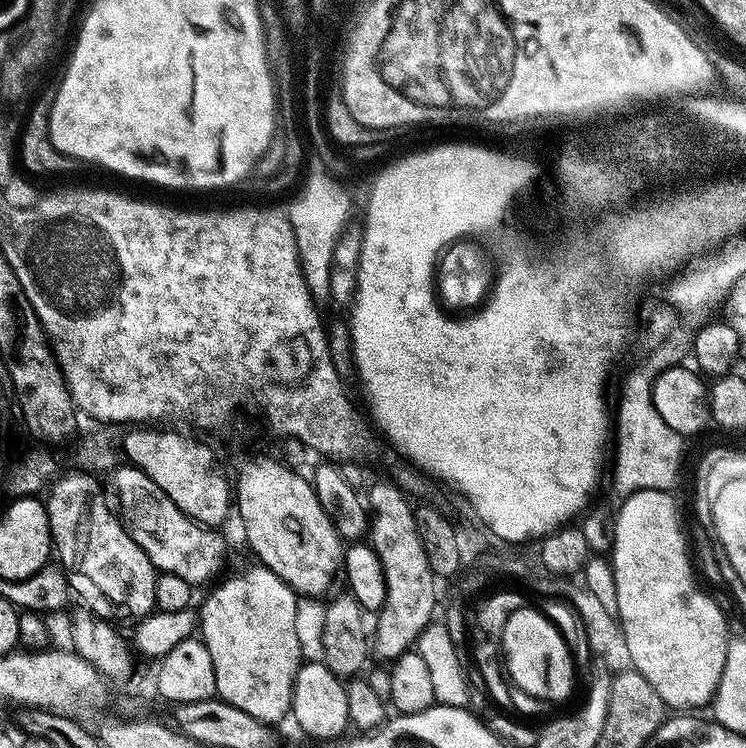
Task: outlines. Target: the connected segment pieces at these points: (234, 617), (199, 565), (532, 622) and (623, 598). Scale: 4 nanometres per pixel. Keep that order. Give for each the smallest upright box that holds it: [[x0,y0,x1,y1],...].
[[198,566,302,726],[123,467,228,586],[502,606,577,700],[610,490,730,710]]

